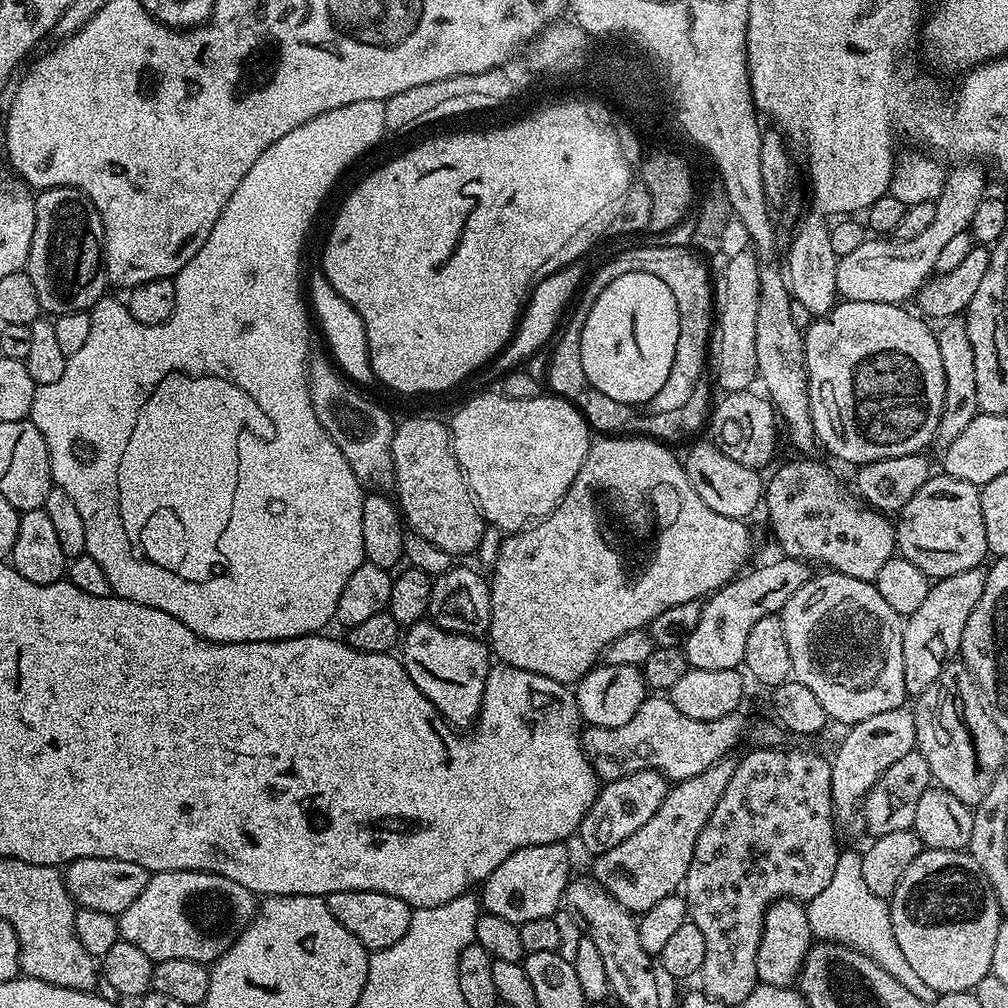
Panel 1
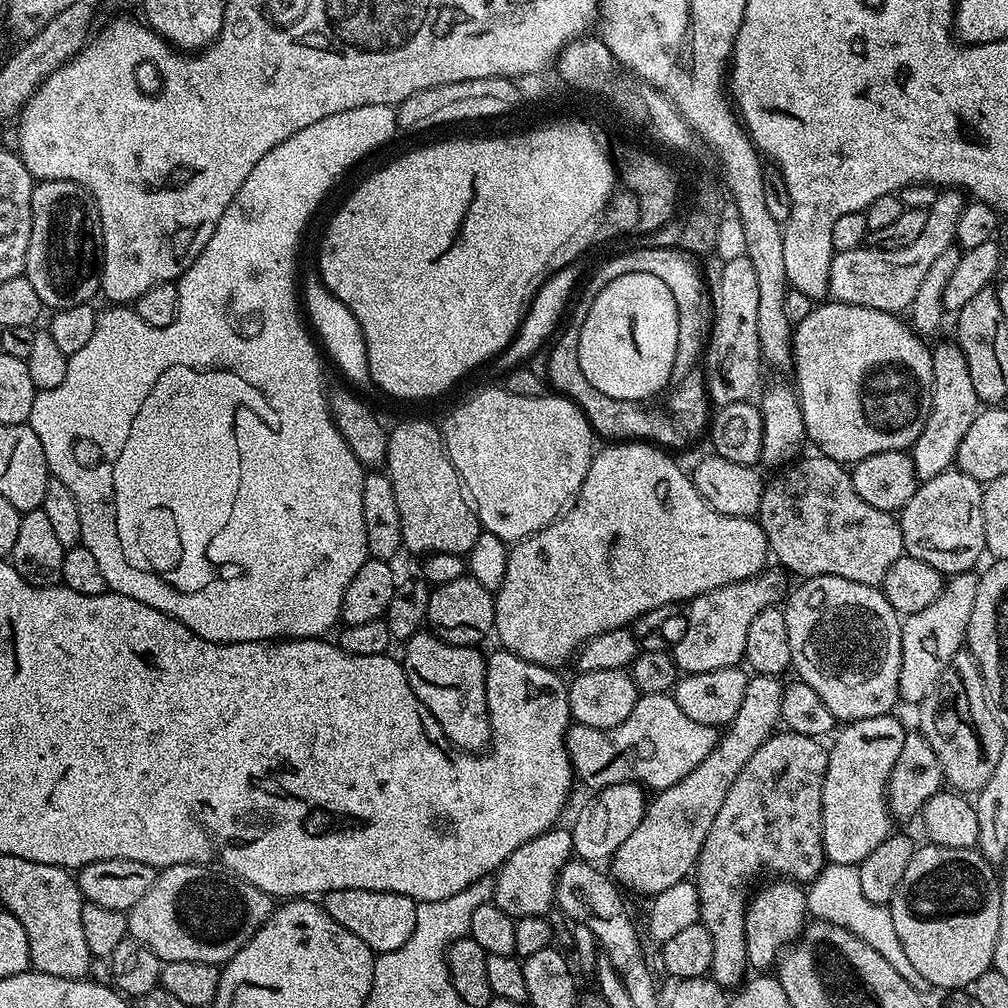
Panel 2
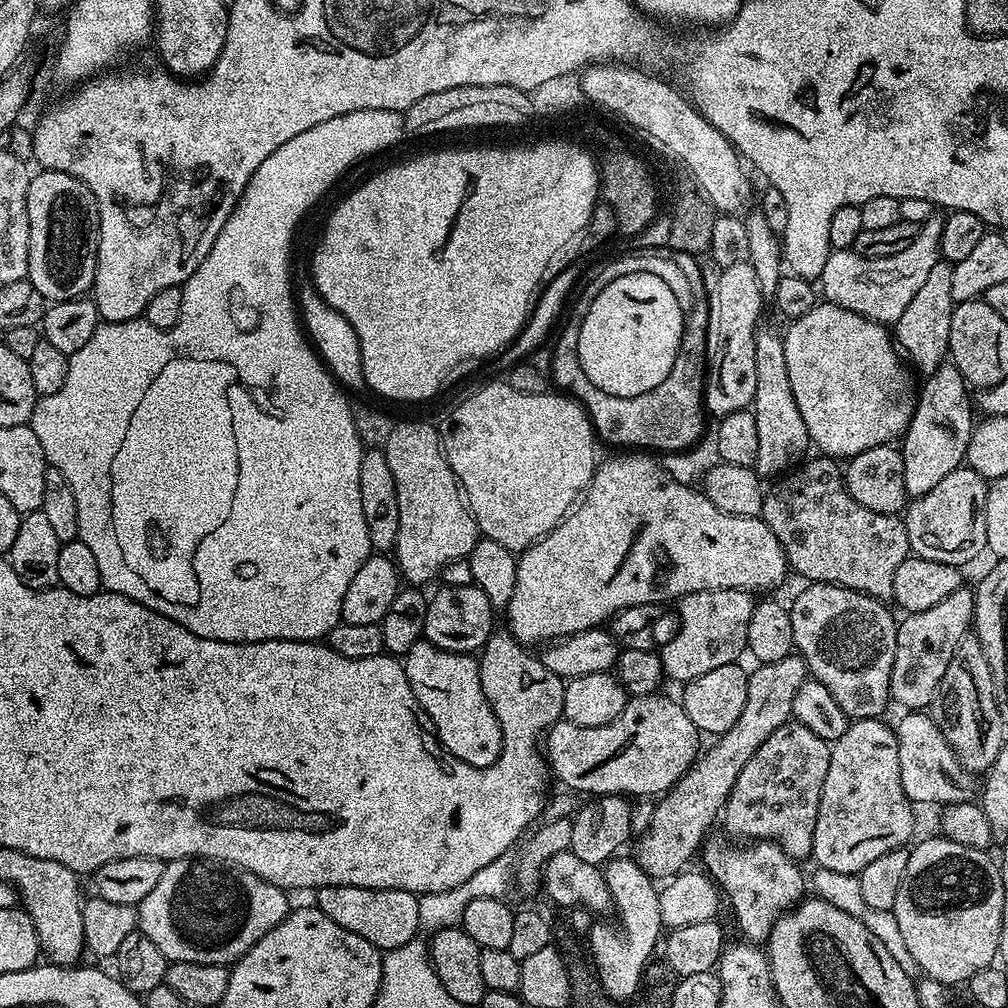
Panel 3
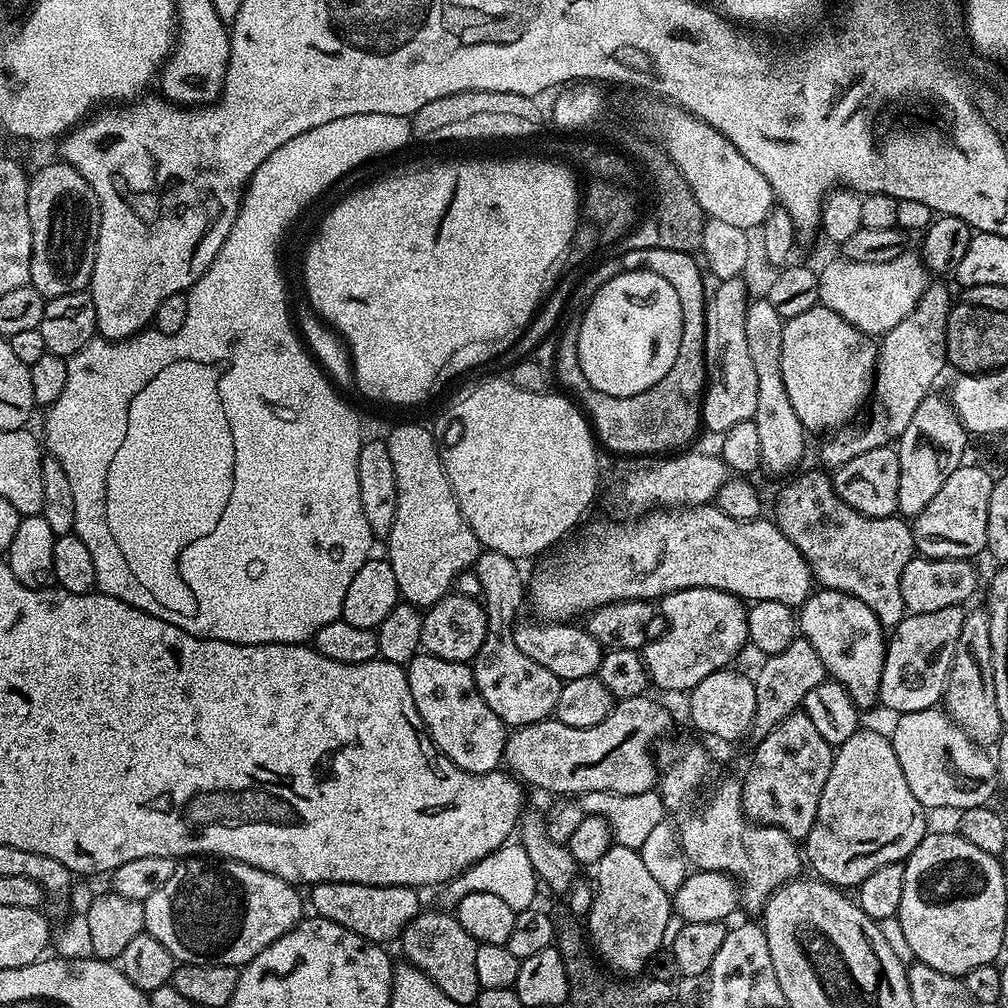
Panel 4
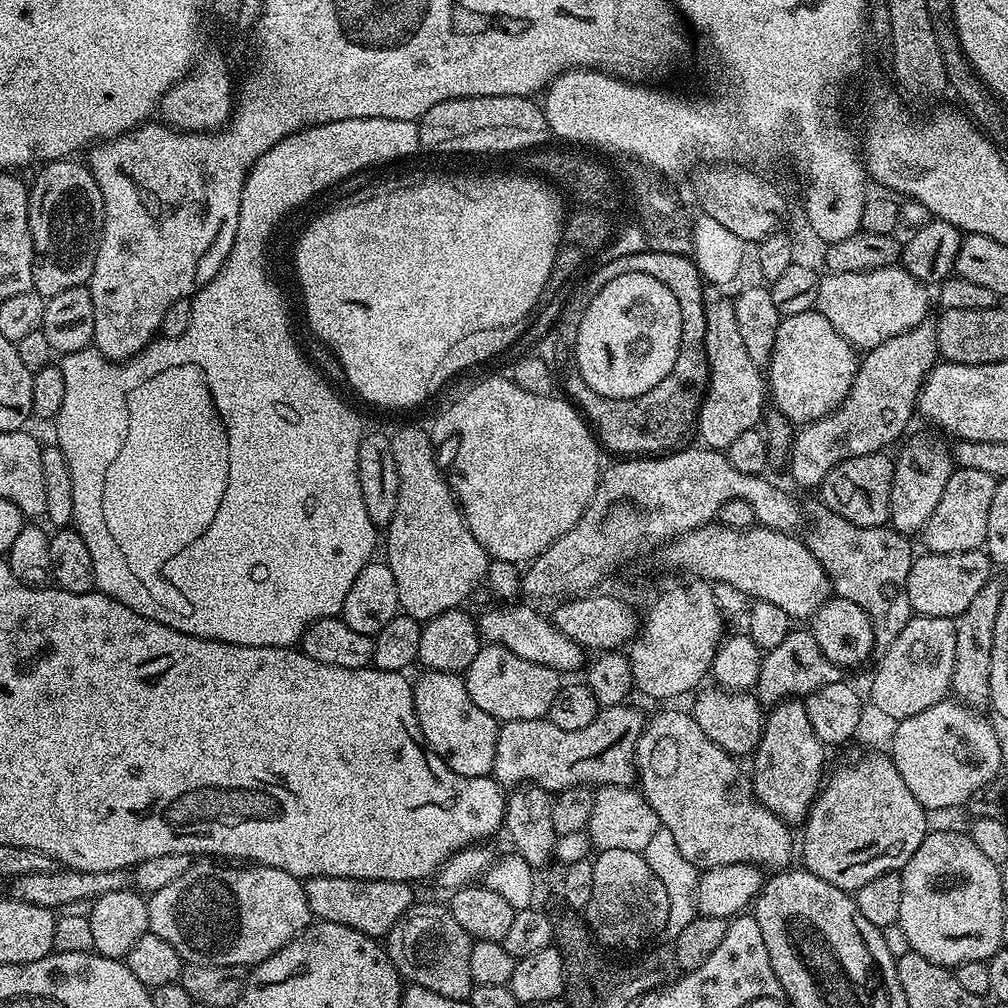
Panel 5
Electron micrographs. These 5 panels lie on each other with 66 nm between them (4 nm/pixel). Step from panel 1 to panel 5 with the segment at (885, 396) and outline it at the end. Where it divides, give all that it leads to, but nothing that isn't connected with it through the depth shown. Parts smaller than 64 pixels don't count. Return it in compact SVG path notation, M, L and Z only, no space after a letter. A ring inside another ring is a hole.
M811 310L783 317L774 338L772 359L766 365L766 384L770 389L771 403L772 400L776 403L773 404L775 411L796 426L821 420L823 416L840 407L840 403L848 396L852 380L856 377L857 363L857 349L849 344L848 339L842 334L838 334L838 330L834 330L834 326L830 326L830 322L826 322L826 318L820 312Z

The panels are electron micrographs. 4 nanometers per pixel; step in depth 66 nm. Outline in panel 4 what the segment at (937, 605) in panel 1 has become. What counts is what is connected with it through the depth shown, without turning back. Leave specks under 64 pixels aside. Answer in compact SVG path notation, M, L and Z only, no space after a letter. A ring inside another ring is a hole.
M946 606L946 610L930 610L930 614L908 614L899 625L891 629L890 639L884 649L879 703L885 704L892 714L935 708L941 703L954 658L954 645L958 643L958 633L962 630L964 613L963 607Z

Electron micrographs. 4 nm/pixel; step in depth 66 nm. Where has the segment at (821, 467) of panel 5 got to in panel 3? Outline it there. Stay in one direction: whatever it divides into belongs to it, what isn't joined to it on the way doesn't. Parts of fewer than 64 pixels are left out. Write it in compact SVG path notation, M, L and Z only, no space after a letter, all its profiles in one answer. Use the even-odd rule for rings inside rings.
M938 262L930 270L930 275L922 281L922 287L914 293L910 306L906 306L906 310L902 310L902 318L898 318L895 322L894 343L902 353L903 359L917 373L920 371L921 374L927 374L938 370L938 366L945 363L948 356L950 318L954 307L953 279L952 264Z

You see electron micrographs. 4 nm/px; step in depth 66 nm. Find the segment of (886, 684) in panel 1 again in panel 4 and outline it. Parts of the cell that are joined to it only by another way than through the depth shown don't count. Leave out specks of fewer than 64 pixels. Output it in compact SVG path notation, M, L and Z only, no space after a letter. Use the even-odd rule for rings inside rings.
M829 588L813 591L799 605L798 632L803 639L810 642L814 654L818 654L825 673L844 687L856 703L857 709L877 707L884 665L886 629L880 624L874 610L866 606L866 602Z

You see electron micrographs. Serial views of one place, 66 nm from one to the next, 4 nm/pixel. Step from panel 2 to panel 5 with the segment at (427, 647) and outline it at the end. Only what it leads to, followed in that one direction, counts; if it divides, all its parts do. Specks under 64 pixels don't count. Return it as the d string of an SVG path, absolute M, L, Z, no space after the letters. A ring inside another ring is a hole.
M431 670L423 673L425 676L415 681L412 689L414 698L414 710L418 718L418 726L424 735L424 741L432 751L437 752L440 757L460 776L487 776L494 766L494 750L496 749L496 734L498 721L486 710L482 710L477 697L468 693L464 685L465 677L455 672L433 672Z

